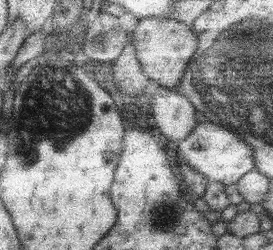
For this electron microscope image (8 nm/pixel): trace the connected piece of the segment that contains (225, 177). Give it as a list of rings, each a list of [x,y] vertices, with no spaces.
[[[202,122],[195,126],[188,136],[178,140],[176,162],[184,161],[190,168],[200,173],[207,181],[216,181],[226,186],[236,184],[239,178],[254,169],[252,147],[230,129],[216,126],[212,122]]]

